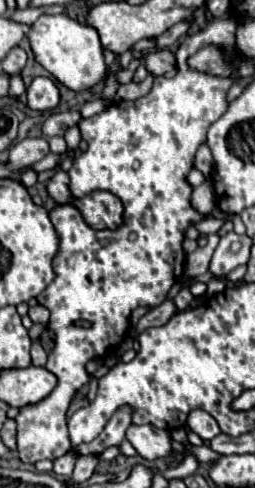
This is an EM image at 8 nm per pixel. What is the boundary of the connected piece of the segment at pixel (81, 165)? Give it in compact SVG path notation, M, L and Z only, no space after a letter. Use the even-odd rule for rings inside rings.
M230 16L214 18L208 28L200 30L194 36L182 40L178 48L178 74L174 78L156 76L152 90L134 100L134 102L114 102L104 112L82 120L78 126L82 130L82 138L88 142L88 150L74 160L72 168L68 170L70 176L70 192L72 196L86 196L94 190L108 190L118 196L124 204L126 222L120 230L92 230L84 224L80 212L72 204L56 206L50 212L50 220L58 234L58 254L52 260L54 266L54 280L52 284L38 296L38 304L50 310L48 328L56 332L56 346L48 354L46 370L58 376L58 386L52 394L38 404L26 406L16 416L18 424L18 456L26 464L36 464L38 460L50 458L56 460L70 450L70 438L66 428L66 410L70 400L82 388L90 376L86 372L86 362L92 358L104 358L110 354L118 344L116 336L122 336L130 326L130 312L138 306L156 308L160 306L172 284L184 274L184 230L194 222L202 220L204 216L198 214L190 206L192 186L186 182L188 172L194 166L194 154L202 142L206 142L206 130L214 124L228 108L228 88L234 82L234 76L214 76L208 72L196 72L188 66L188 58L196 54L204 46L218 46L228 62L238 62L236 48L234 48L234 32L236 20Z

